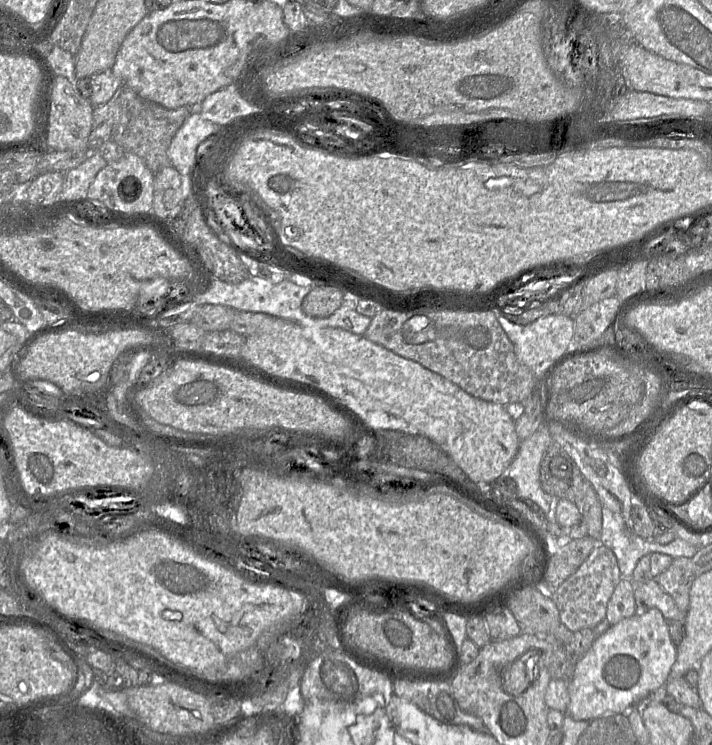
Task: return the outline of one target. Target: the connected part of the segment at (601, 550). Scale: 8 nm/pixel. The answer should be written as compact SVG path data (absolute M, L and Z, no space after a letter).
M603 544L594 547L582 565L552 594L561 623L572 632L596 627L606 619L608 602L620 580L621 573L613 551Z

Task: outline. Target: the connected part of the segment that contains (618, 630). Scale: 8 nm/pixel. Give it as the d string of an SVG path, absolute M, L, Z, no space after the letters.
M656 608L636 613L611 625L576 664L573 677L568 682L570 702L565 716L575 720L591 721L604 714L622 713L631 709L652 691L666 684L676 657L677 645L670 636L667 619Z

